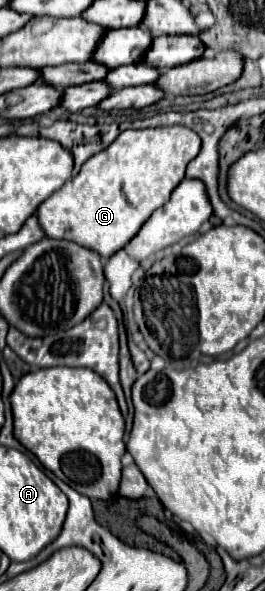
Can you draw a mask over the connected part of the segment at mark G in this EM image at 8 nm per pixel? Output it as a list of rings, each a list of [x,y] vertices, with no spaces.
[[[158,126],[146,130],[124,130],[108,148],[94,154],[84,162],[78,176],[70,178],[62,188],[58,188],[50,198],[38,206],[38,224],[46,238],[72,240],[88,250],[100,254],[102,262],[110,258],[116,250],[126,246],[132,236],[142,228],[150,214],[168,202],[172,190],[184,178],[186,164],[200,152],[200,138],[194,130],[186,126]]]

